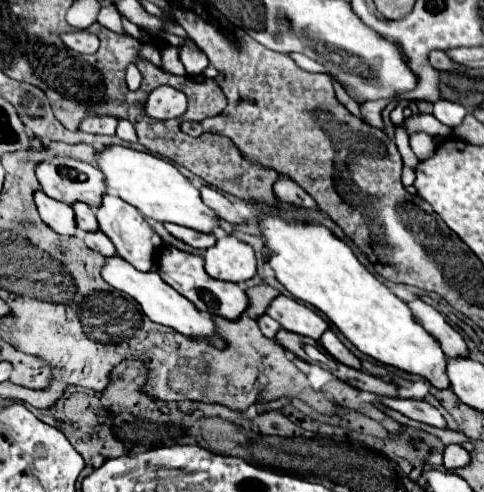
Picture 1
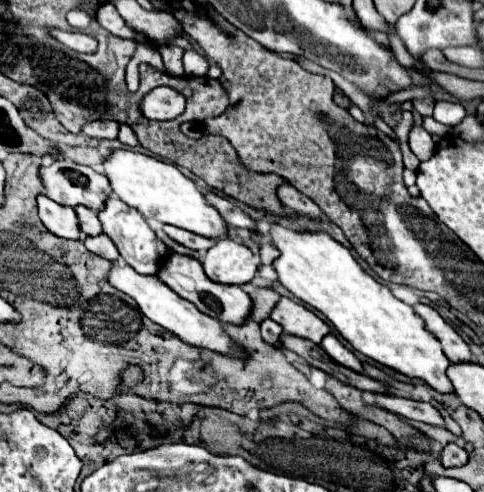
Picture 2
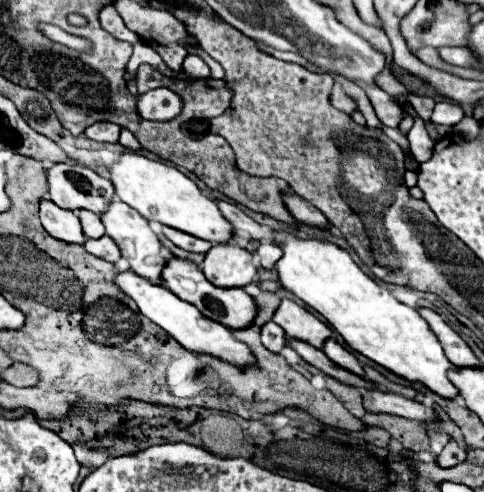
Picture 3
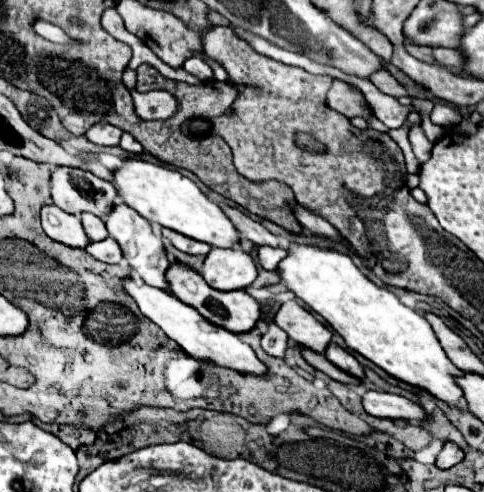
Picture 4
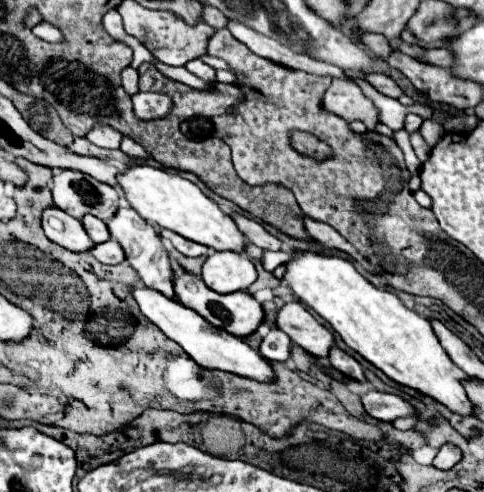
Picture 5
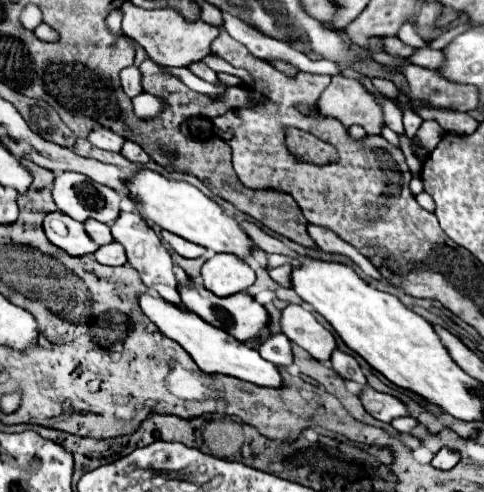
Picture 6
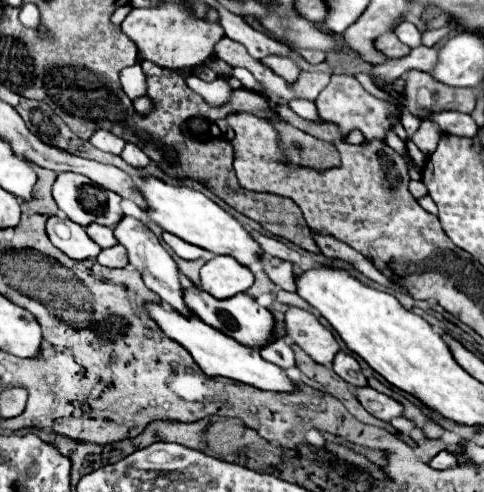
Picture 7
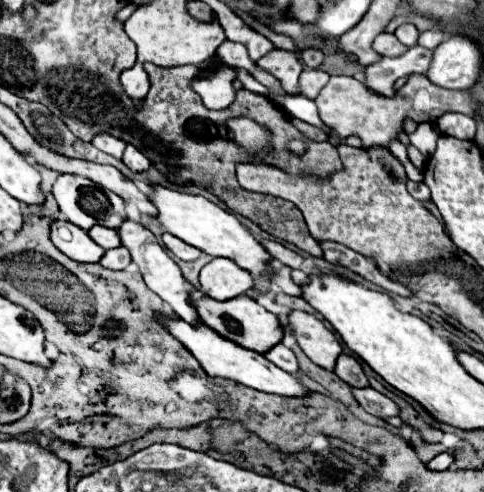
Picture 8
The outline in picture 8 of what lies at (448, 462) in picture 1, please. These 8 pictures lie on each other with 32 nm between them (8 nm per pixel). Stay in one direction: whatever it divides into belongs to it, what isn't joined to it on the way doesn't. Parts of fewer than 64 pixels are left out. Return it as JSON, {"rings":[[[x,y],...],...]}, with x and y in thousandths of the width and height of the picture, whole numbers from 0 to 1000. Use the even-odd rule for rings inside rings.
{"rings":[[[913,919],[913,923],[897,927],[880,947],[884,951],[897,951],[897,955],[921,955],[921,951],[930,951],[934,939],[938,939],[938,927],[926,923],[926,919]]]}

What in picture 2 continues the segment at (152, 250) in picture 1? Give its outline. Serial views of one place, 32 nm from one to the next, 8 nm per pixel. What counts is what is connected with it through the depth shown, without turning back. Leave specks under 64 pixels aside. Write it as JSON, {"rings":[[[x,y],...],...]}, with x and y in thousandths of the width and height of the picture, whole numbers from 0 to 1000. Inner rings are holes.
{"rings":[[[227,398],[215,411],[215,423],[202,431],[202,447],[211,455],[215,476],[240,496],[248,520],[273,541],[281,545],[281,553],[289,557],[322,557],[331,545],[331,508],[326,508],[326,492],[322,492],[322,476],[318,467],[306,459],[302,443],[289,439],[289,431],[281,431],[273,419],[256,415],[248,402]]]}

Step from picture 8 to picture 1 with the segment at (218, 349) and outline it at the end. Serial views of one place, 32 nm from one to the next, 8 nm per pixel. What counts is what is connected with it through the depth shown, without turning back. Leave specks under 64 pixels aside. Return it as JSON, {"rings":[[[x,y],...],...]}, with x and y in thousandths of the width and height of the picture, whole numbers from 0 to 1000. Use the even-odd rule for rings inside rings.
{"rings":[[[219,520],[215,524],[215,541],[211,541],[211,565],[240,589],[260,593],[264,602],[273,602],[285,618],[293,618],[293,634],[326,659],[351,663],[364,675],[393,683],[393,687],[426,687],[434,699],[442,703],[463,703],[463,691],[450,683],[450,675],[442,671],[442,654],[434,650],[434,642],[413,638],[405,630],[405,622],[397,614],[388,614],[376,598],[368,598],[351,577],[343,577],[326,549],[306,549],[306,553],[289,553],[281,549],[273,537],[264,537],[260,528],[252,528],[252,520]]]}

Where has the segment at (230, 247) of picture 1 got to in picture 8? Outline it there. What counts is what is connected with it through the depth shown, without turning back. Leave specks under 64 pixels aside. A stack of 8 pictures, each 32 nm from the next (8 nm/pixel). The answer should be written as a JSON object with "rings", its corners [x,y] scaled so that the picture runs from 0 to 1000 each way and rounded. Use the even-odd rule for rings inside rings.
{"rings":[[[438,524],[413,549],[413,581],[421,598],[446,610],[475,610],[521,585],[525,565],[475,524]]]}

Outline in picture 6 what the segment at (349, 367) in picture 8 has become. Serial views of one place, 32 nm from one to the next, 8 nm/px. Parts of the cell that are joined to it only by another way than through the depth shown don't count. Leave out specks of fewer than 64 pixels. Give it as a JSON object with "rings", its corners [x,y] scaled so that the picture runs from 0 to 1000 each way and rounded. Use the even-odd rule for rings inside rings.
{"rings":[[[690,711],[686,715],[686,728],[682,728],[682,744],[711,768],[711,772],[727,772],[727,776],[740,776],[740,780],[756,780],[756,768],[748,760],[748,748],[744,740],[715,715],[707,711]]]}

